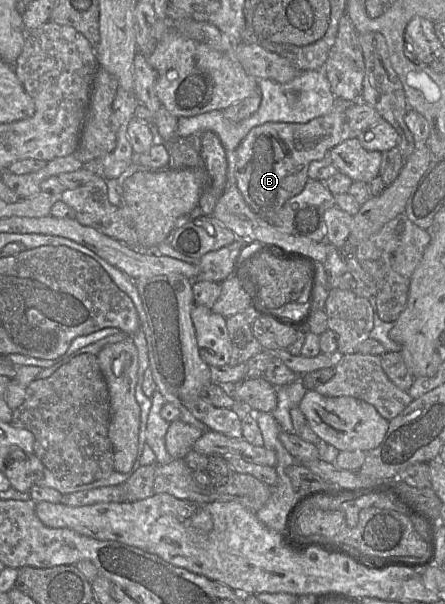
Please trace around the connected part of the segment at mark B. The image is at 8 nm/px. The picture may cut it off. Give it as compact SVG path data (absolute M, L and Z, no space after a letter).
M336 99L334 109L330 113L307 123L267 122L253 128L247 134L237 149L235 177L245 202L257 216L263 220L269 220L290 198L303 191L310 180L308 176L310 163L325 158L335 146L352 133L347 122L344 123L345 111L360 101L362 99L353 101Z

